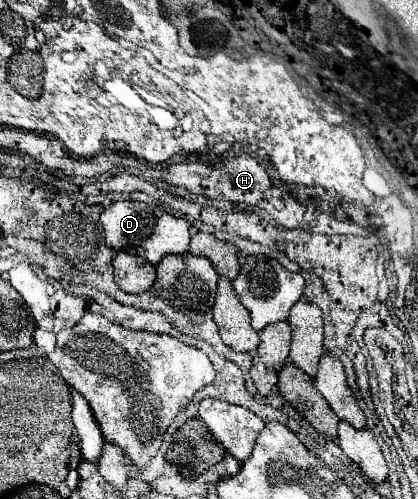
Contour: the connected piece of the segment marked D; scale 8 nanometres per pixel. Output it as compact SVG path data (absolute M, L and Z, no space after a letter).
M115 201L101 213L101 225L105 231L107 245L115 251L129 251L157 265L167 253L187 253L191 239L191 223L183 217L165 213L157 203L137 201Z

